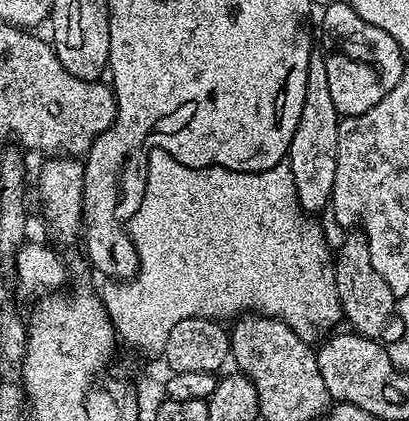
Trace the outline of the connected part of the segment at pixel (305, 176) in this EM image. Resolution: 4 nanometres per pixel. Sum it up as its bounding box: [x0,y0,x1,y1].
[287,48,341,213]

